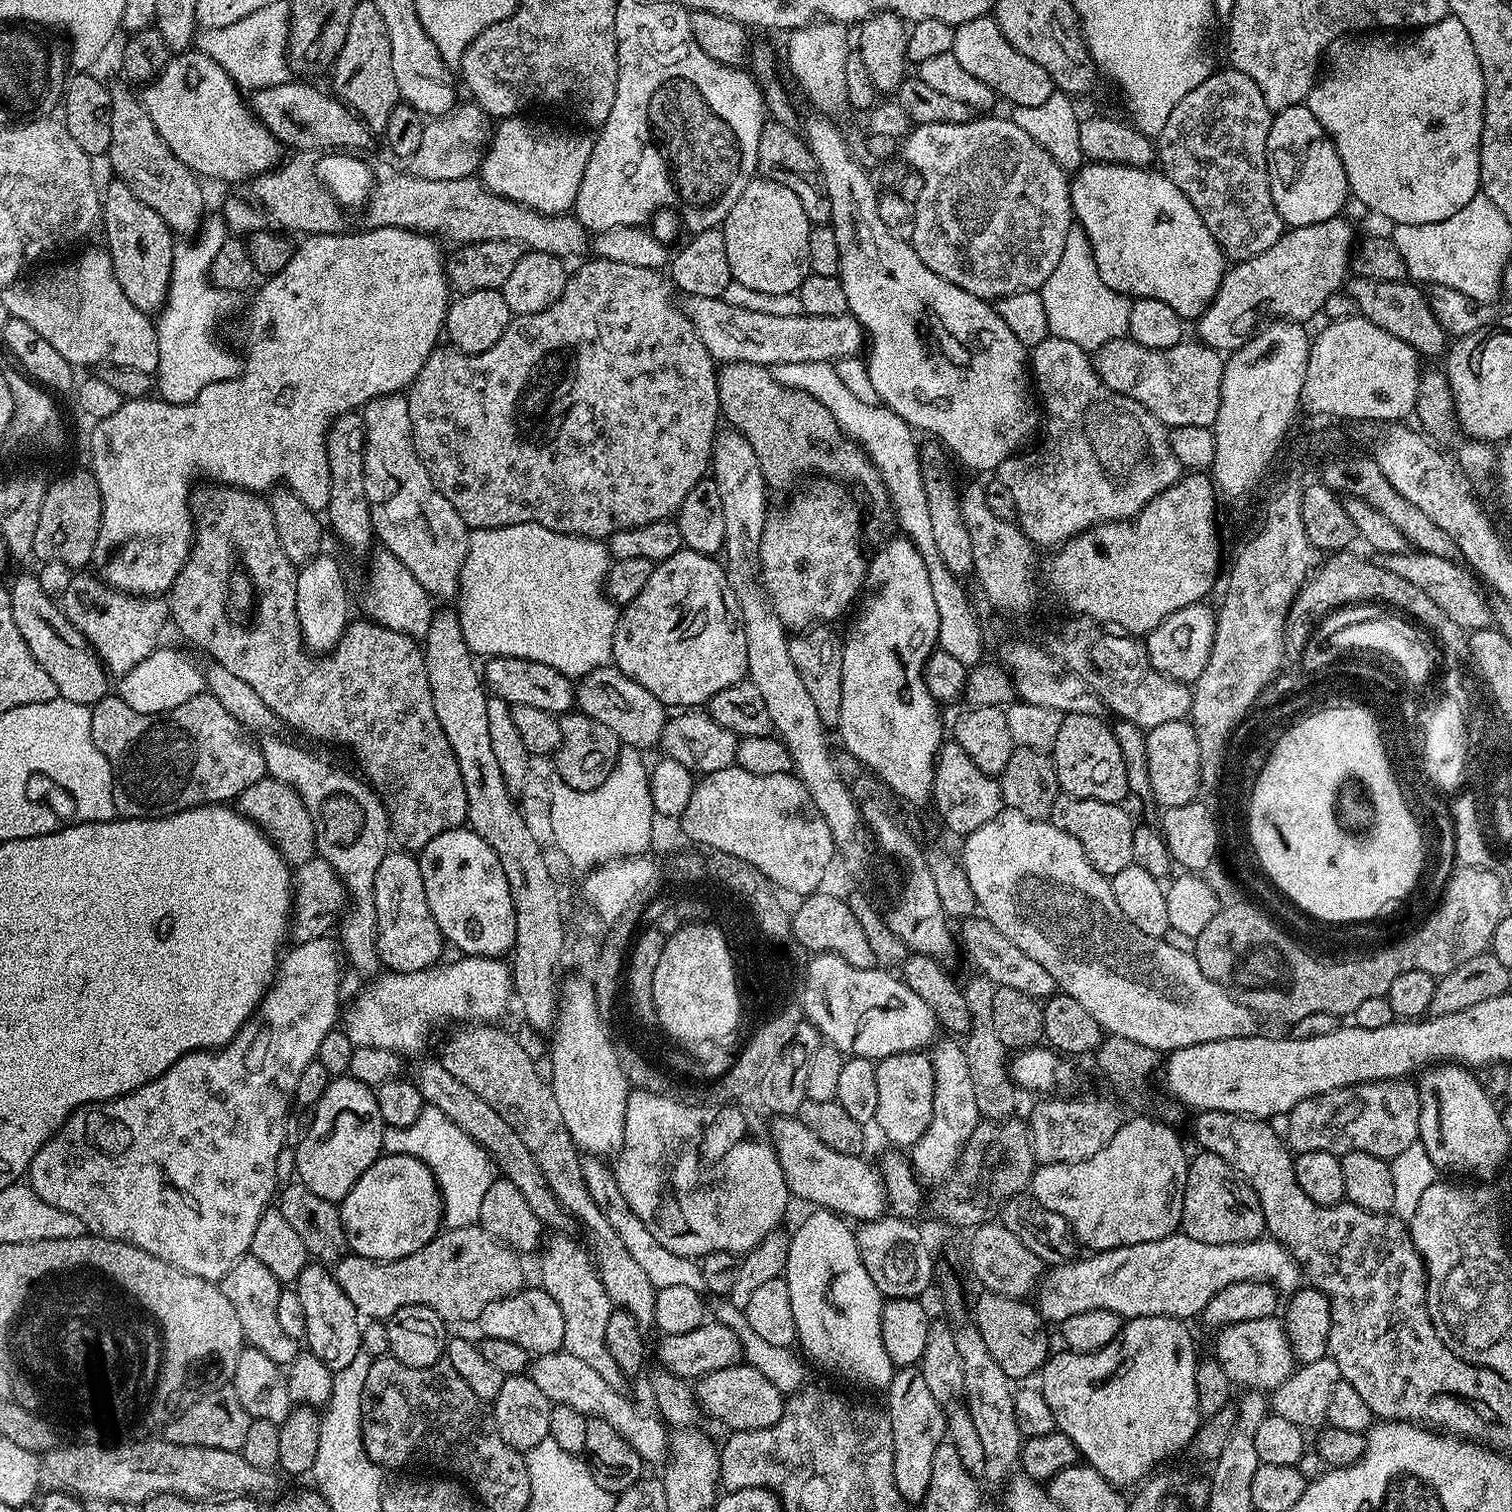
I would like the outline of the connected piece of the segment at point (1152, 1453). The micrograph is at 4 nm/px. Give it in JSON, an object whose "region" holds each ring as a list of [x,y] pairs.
{"region":[[[1133,1316],[1121,1327],[1116,1339],[1111,1340],[1106,1346],[1093,1352],[1053,1351],[1044,1361],[1044,1366],[1038,1373],[1038,1387],[1043,1392],[1046,1402],[1050,1404],[1050,1410],[1054,1412],[1054,1422],[1058,1431],[1066,1434],[1066,1438],[1070,1438],[1070,1442],[1074,1442],[1083,1463],[1087,1464],[1089,1468],[1098,1470],[1098,1474],[1102,1474],[1102,1478],[1106,1478],[1121,1490],[1127,1489],[1127,1484],[1139,1485],[1149,1473],[1160,1468],[1159,1464],[1167,1456],[1174,1455],[1183,1447],[1185,1449],[1191,1443],[1196,1431],[1200,1429],[1202,1417],[1196,1408],[1196,1391],[1194,1390],[1194,1374],[1198,1355],[1196,1356],[1196,1348],[1192,1345],[1191,1334],[1180,1324],[1183,1323],[1174,1316]]]}

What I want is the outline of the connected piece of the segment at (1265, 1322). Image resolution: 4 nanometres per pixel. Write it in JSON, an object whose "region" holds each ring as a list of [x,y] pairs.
{"region":[[[1276,1316],[1226,1324],[1215,1335],[1217,1336],[1214,1359],[1220,1363],[1222,1370],[1226,1370],[1233,1385],[1240,1387],[1241,1384],[1241,1389],[1277,1388],[1282,1386],[1282,1382],[1286,1382],[1288,1375],[1294,1371],[1294,1357],[1284,1333],[1284,1325]]]}

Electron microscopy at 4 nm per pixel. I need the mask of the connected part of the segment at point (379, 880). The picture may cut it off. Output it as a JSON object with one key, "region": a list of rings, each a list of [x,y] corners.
{"region":[[[389,850],[386,858],[382,858],[382,866],[378,866],[378,874],[374,878],[374,902],[376,903],[376,925],[378,926],[378,954],[381,965],[389,972],[417,972],[423,968],[433,967],[441,959],[446,949],[446,941],[440,932],[438,922],[434,922],[434,914],[430,910],[430,902],[426,902],[426,886],[422,878],[419,859],[407,851]]]}

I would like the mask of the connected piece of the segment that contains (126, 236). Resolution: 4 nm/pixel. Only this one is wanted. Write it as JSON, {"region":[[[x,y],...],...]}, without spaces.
{"region":[[[112,178],[108,189],[102,192],[102,232],[108,239],[106,251],[112,259],[112,273],[118,278],[118,286],[138,306],[149,314],[159,313],[168,300],[170,274],[174,258],[174,233],[134,194],[132,187],[119,178]]]}

